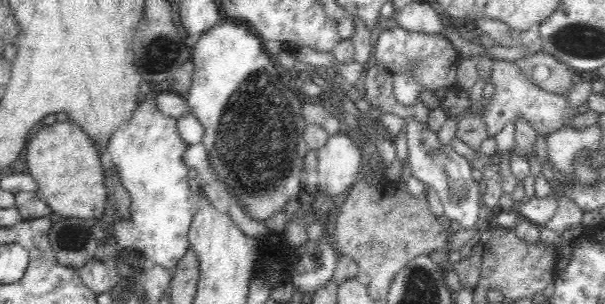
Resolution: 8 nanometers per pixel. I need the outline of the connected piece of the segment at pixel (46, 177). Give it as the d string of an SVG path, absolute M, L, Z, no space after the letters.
M73 121L53 123L37 133L33 133L27 141L27 175L31 175L37 183L39 203L45 203L57 219L101 219L107 203L109 189L107 177L101 163L101 153L91 143L89 135Z

